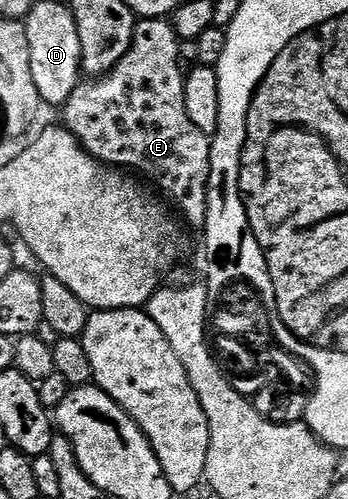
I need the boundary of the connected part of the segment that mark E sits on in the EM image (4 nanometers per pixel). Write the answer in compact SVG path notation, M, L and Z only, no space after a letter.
M139 19L134 25L134 37L128 46L128 54L120 58L111 72L97 77L93 82L79 83L78 88L72 90L66 103L61 105L61 123L82 143L82 149L88 155L119 170L143 172L148 179L155 180L178 203L183 216L181 219L186 219L192 227L201 229L206 223L208 210L212 140L192 123L192 118L188 118L188 109L184 106L186 81L177 62L179 43L174 25L169 19Z

